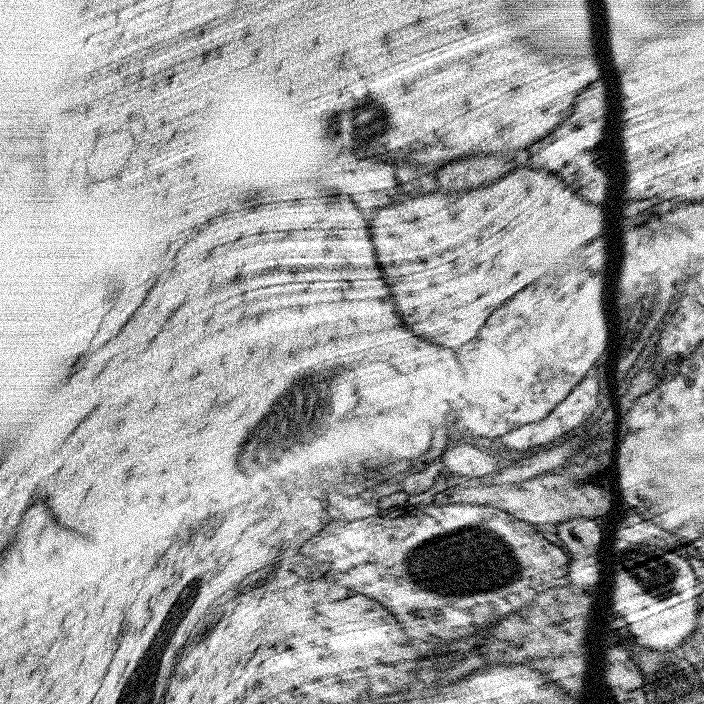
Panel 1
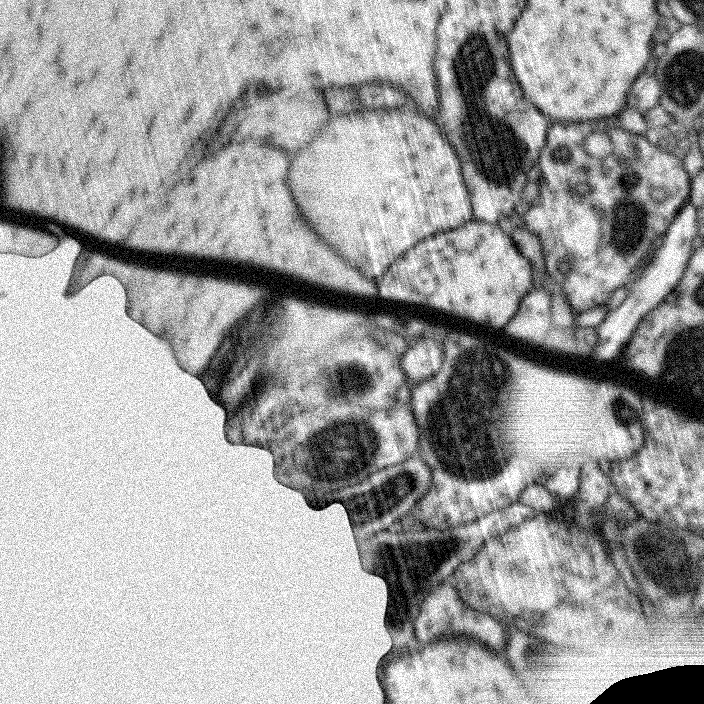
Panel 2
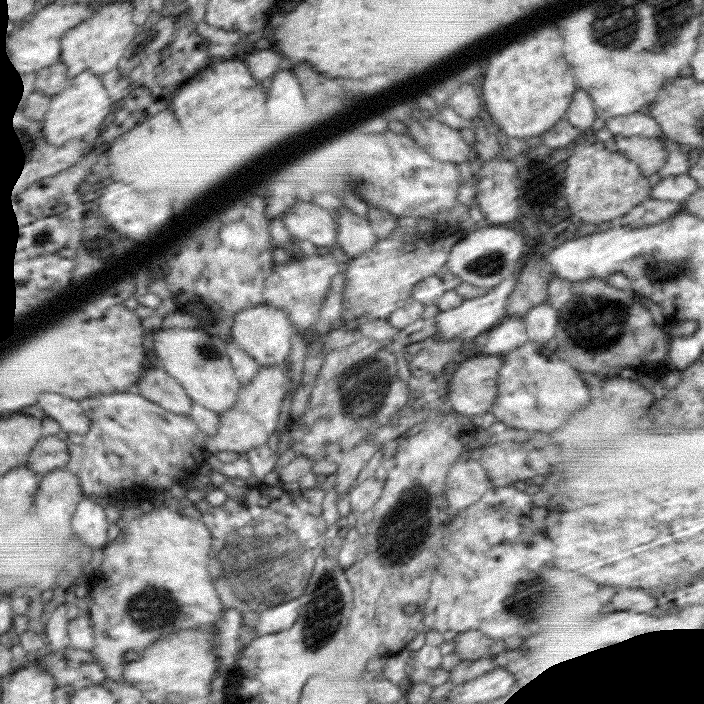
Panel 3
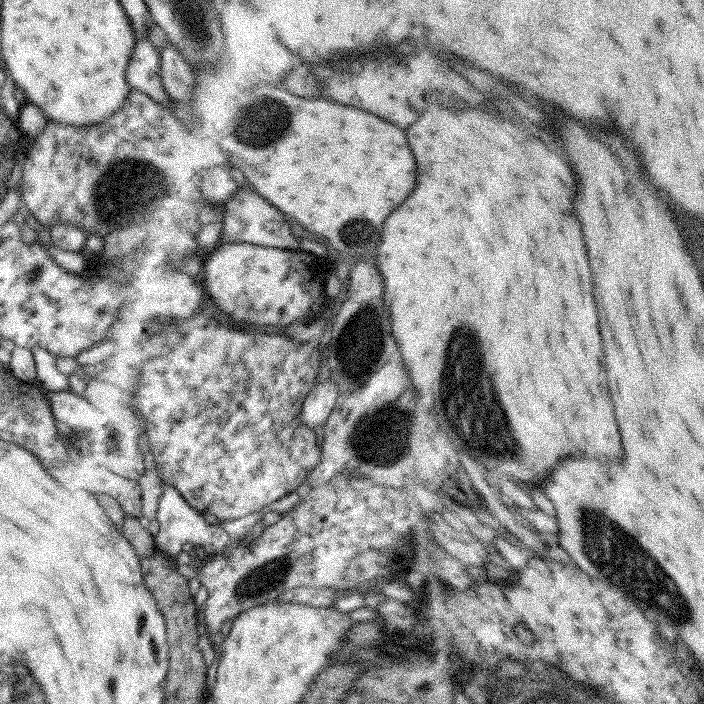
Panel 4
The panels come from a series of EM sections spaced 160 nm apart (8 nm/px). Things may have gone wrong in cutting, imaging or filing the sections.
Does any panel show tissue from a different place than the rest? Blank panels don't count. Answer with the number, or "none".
3

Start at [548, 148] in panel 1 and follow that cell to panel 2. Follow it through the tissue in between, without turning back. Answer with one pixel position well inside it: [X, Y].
[484, 112]

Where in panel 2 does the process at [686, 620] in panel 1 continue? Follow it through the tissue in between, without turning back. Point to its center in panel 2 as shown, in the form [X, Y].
[613, 424]

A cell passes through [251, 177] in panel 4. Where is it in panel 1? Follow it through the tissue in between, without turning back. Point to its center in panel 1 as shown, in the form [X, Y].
[463, 267]

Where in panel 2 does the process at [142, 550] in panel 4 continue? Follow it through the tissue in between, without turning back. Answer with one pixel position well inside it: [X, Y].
[666, 561]

